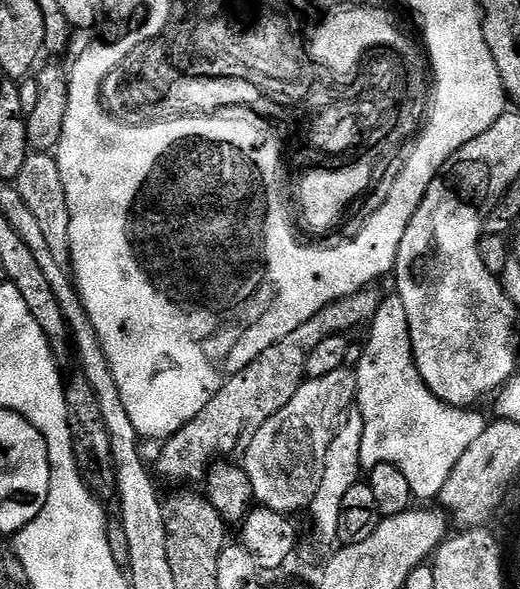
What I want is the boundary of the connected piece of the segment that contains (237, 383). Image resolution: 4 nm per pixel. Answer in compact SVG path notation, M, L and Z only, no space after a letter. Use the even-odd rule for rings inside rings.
M376 285L366 286L365 289L355 292L346 298L340 298L338 302L327 304L307 324L299 324L295 332L287 332L283 340L271 344L267 352L259 352L247 368L235 372L215 392L215 396L179 432L175 432L171 437L164 439L161 455L157 458L156 473L162 474L165 478L170 478L173 482L197 482L204 483L210 466L218 461L219 456L229 456L232 450L240 451L249 446L251 440L255 440L255 432L275 416L299 392L301 383L306 381L305 369L307 368L307 356L327 336L345 334L353 330L356 326L364 327L376 316L377 309L383 299L382 292L377 291Z

